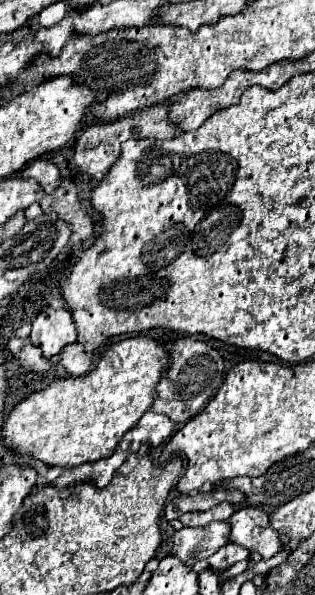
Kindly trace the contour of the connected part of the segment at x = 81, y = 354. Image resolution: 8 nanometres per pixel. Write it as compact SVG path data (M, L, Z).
M71 343L61 351L61 361L59 365L65 367L71 375L81 377L91 371L91 355L85 353L85 347L81 343Z

